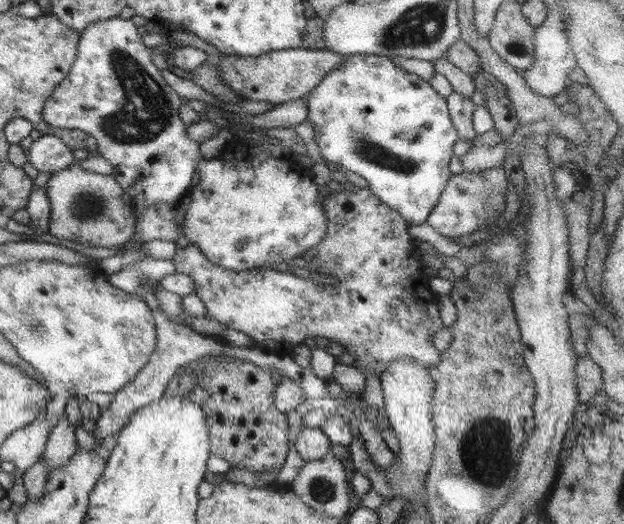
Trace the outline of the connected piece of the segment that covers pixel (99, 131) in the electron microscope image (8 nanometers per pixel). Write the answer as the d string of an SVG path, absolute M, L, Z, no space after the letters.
M115 17L89 24L89 26L79 34L76 61L73 63L69 74L59 83L59 86L52 92L52 96L45 102L43 110L43 120L54 129L67 128L69 130L77 129L85 131L97 141L98 154L111 162L114 168L112 175L116 178L120 187L133 199L136 222L137 217L139 217L148 206L156 207L157 204L161 204L161 202L178 204L192 188L191 180L193 180L196 166L203 160L203 155L201 155L201 151L199 150L199 144L189 140L188 134L186 133L186 125L179 117L180 106L182 104L181 98L178 93L163 80L159 69L154 65L152 49L147 48L141 41L141 38L142 36L139 34L139 28L135 26L131 19Z

